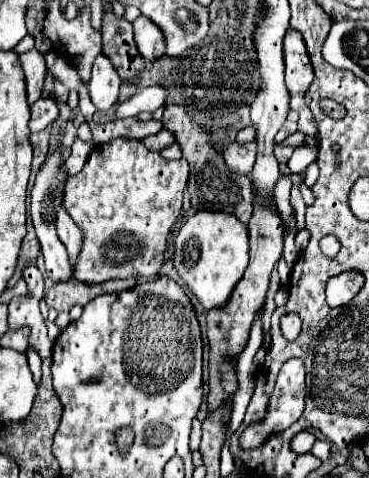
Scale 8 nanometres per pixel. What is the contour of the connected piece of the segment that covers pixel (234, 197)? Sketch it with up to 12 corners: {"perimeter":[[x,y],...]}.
{"perimeter":[[180,105],[162,123],[190,163],[196,209],[252,215],[252,181],[234,175]]}

